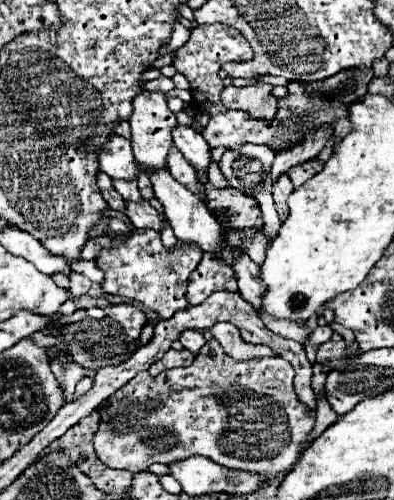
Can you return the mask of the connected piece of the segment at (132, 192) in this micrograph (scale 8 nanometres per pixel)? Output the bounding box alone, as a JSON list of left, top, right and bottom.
[113,180,143,204]

